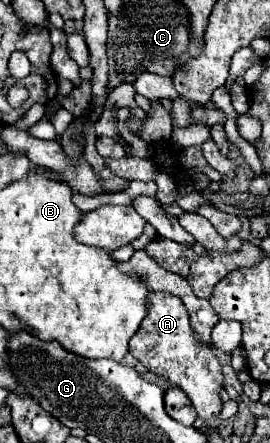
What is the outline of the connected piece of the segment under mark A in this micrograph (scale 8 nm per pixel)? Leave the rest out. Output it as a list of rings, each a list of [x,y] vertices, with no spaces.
[[[151,292],[147,298],[147,314],[129,342],[129,352],[153,374],[163,376],[171,384],[179,386],[197,410],[197,418],[215,420],[221,410],[219,390],[223,388],[223,372],[213,348],[201,344],[193,328],[189,326],[187,308],[179,298],[165,292]]]

